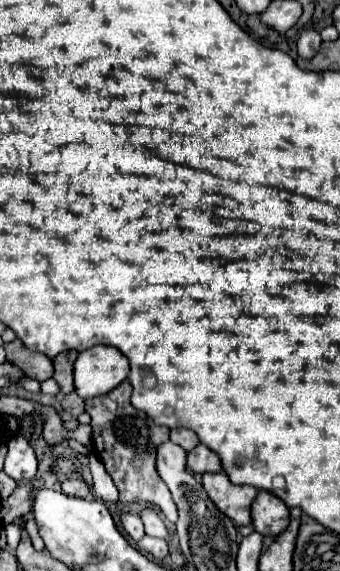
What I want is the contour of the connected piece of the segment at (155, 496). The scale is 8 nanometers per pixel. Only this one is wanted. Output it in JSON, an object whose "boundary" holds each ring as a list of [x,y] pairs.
{"boundary":[[[125,380],[107,394],[107,398],[111,398],[117,404],[113,412],[103,406],[101,396],[85,400],[85,412],[89,412],[91,428],[93,428],[93,452],[97,454],[99,460],[103,460],[107,474],[113,478],[115,486],[119,488],[121,502],[155,504],[161,508],[161,512],[165,514],[169,522],[175,522],[177,508],[171,500],[171,492],[155,470],[157,448],[169,440],[169,428],[157,426],[145,412],[139,412],[137,408],[133,408],[129,402],[129,396],[131,396],[131,384]]]}

